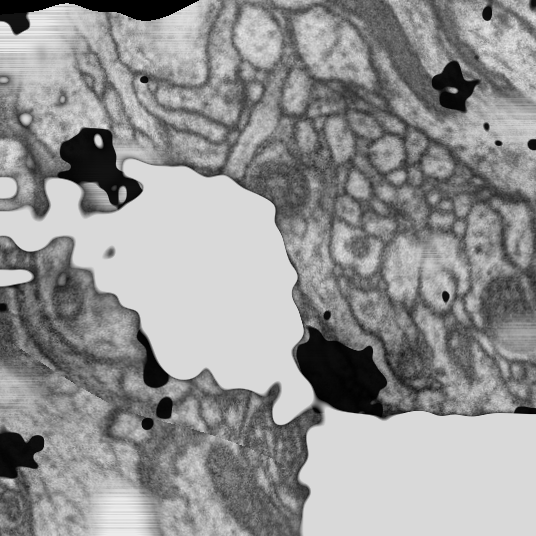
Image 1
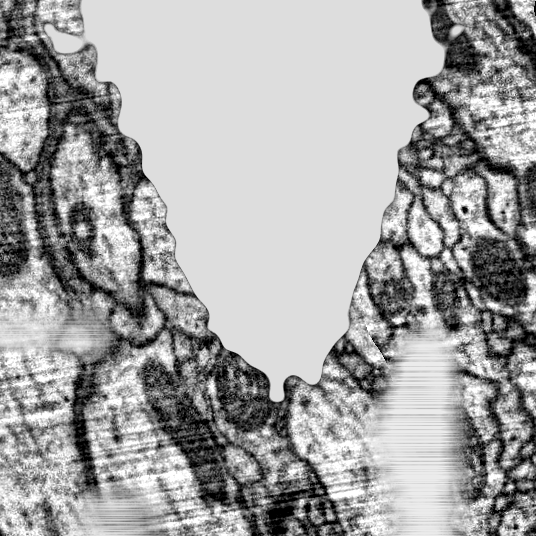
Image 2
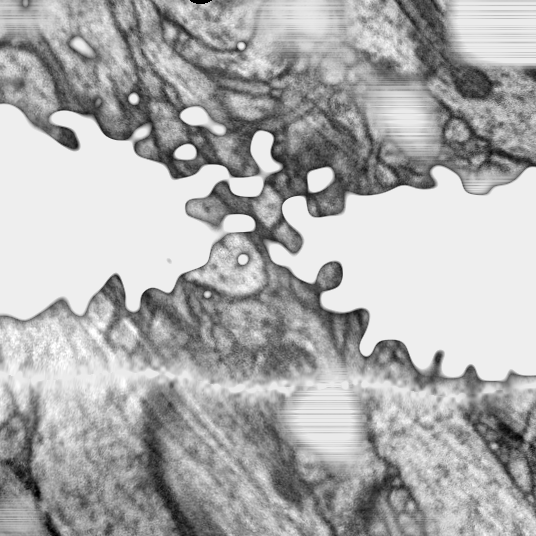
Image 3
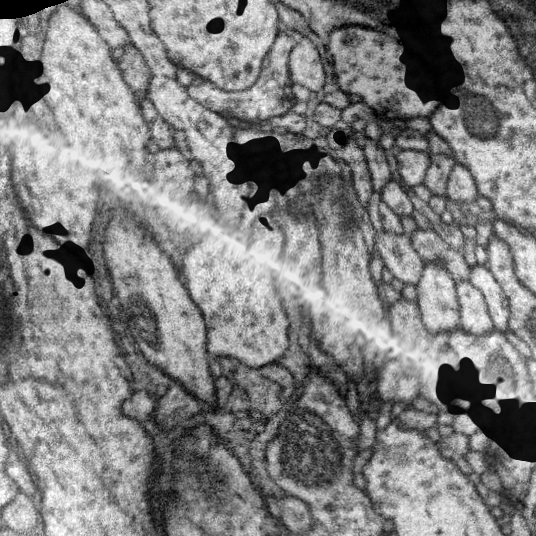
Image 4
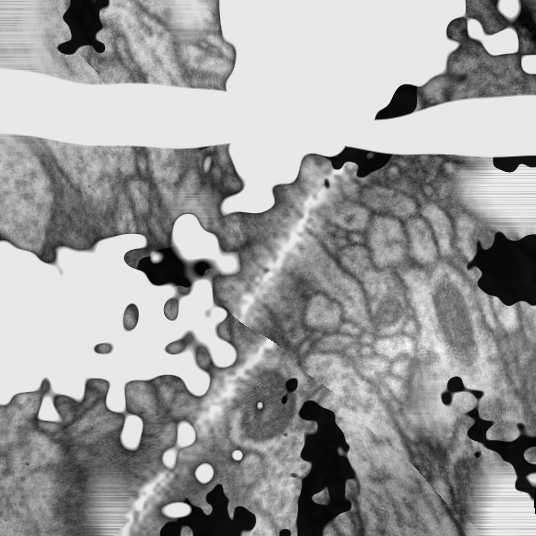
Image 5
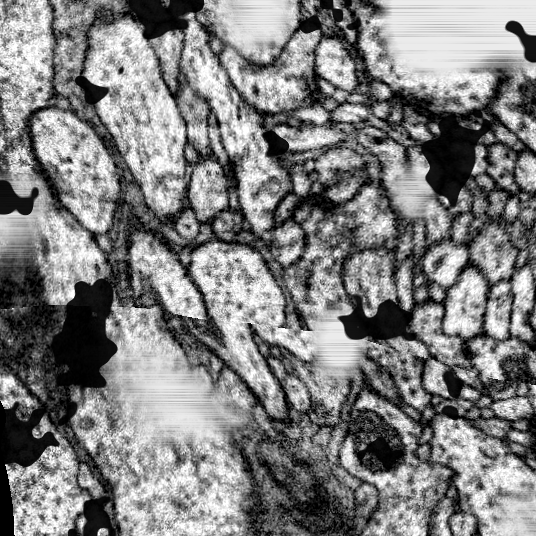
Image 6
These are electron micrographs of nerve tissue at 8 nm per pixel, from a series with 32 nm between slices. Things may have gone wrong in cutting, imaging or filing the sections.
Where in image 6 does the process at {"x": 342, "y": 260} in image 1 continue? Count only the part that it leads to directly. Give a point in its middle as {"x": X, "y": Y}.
{"x": 446, "y": 265}

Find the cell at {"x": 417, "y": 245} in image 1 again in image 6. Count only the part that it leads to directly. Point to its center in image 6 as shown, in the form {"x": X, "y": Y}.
{"x": 467, "y": 298}

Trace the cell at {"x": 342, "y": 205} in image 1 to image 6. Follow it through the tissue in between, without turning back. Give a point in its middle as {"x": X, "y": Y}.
{"x": 439, "y": 223}

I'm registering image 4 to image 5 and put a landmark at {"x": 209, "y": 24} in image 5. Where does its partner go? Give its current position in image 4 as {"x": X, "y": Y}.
{"x": 274, "y": 110}

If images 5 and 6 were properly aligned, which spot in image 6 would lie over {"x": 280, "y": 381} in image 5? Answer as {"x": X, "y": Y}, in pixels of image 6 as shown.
{"x": 382, "y": 419}

